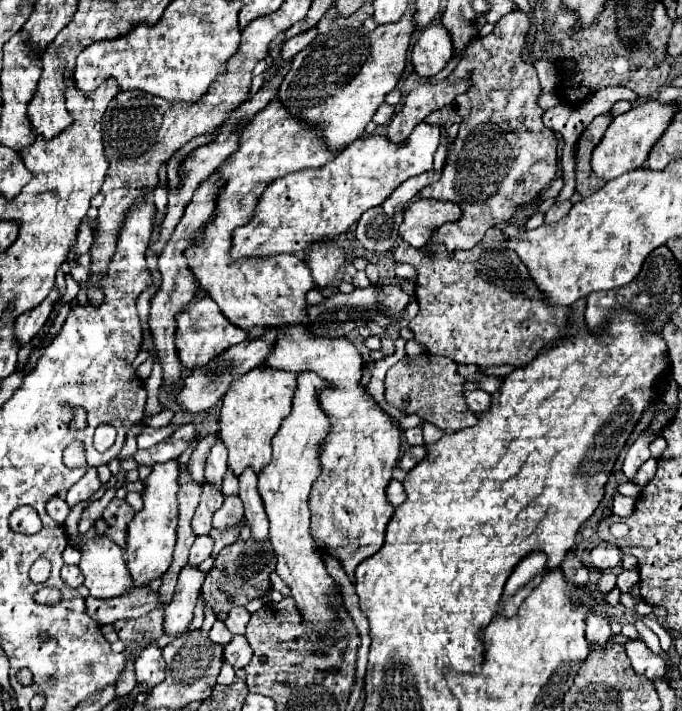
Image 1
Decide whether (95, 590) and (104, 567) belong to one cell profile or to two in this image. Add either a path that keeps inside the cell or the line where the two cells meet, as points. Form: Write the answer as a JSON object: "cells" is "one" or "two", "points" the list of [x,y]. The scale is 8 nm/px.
{"cells":"one","points":[[98,579]]}

